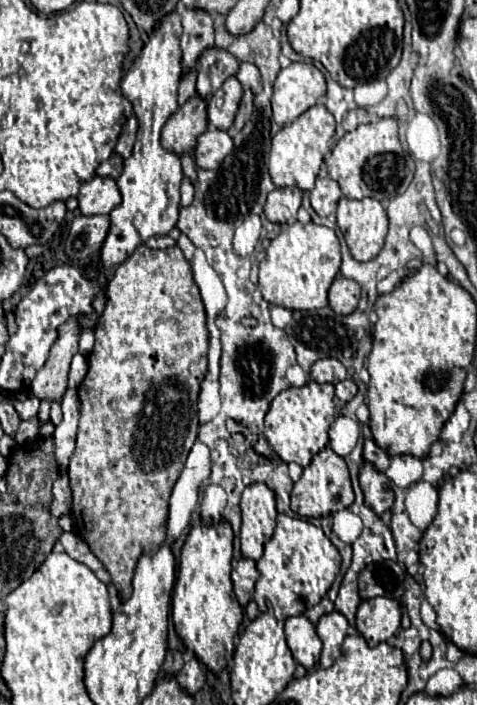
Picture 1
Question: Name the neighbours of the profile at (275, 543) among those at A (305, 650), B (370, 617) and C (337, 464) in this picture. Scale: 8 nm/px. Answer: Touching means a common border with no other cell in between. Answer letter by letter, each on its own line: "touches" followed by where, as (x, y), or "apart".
A: touches (292, 615)
B: apart
C: touches (303, 517)

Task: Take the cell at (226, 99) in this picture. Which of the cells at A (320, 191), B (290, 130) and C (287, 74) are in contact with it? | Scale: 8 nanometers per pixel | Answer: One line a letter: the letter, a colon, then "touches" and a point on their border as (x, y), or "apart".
A: apart
B: apart
C: apart

